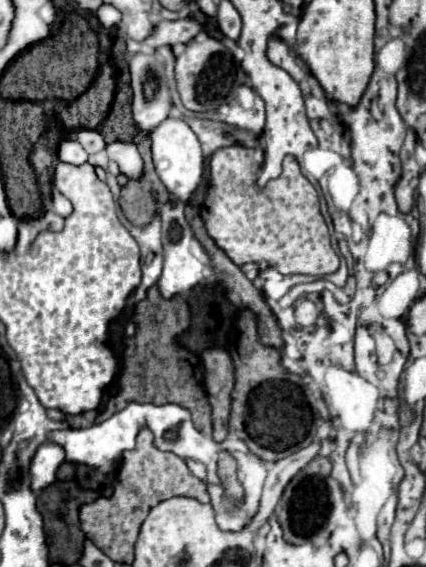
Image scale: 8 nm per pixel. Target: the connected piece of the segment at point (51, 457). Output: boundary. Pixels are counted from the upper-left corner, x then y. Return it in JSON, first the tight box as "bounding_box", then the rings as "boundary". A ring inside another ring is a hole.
{"bounding_box":[29,443,65,491],"boundary":[[[43,443],[35,451],[35,455],[31,459],[31,467],[29,467],[33,491],[41,491],[47,485],[51,485],[57,477],[57,469],[63,465],[63,461],[65,461],[65,451],[61,445]]]}

